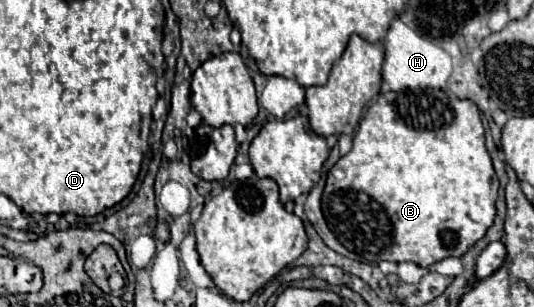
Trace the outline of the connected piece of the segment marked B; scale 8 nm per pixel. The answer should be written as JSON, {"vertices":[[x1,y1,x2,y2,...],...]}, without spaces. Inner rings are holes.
{"vertices":[[417,89,417,91,407,91,405,93,383,93,377,97,377,101,367,109,363,121,359,123,359,129,353,137,353,149,341,157,327,174,327,181,321,199,321,209,327,219,329,229,335,233,339,243,347,247,349,251,357,253,361,259,369,263,379,263,379,261,413,261,419,267,427,269,429,265,445,259,445,257,461,257,485,231,493,225,495,219,495,201,497,201,497,189,499,181,491,165,491,157,485,149,485,133,483,133,483,123,481,123,481,113,473,101,467,99,457,99,449,97,441,89]]}

